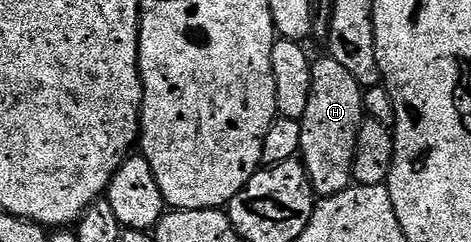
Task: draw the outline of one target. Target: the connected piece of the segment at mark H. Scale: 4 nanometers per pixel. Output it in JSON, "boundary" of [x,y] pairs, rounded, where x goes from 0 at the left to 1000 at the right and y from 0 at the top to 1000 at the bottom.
{"boundary":[[[701,236],[671,244],[662,264],[662,364],[650,417],[650,459],[637,488],[635,653],[662,752],[673,810],[694,814],[726,798],[749,769],[747,669],[756,628],[756,566],[775,471],[773,397],[760,335],[743,318],[718,252]]]}

